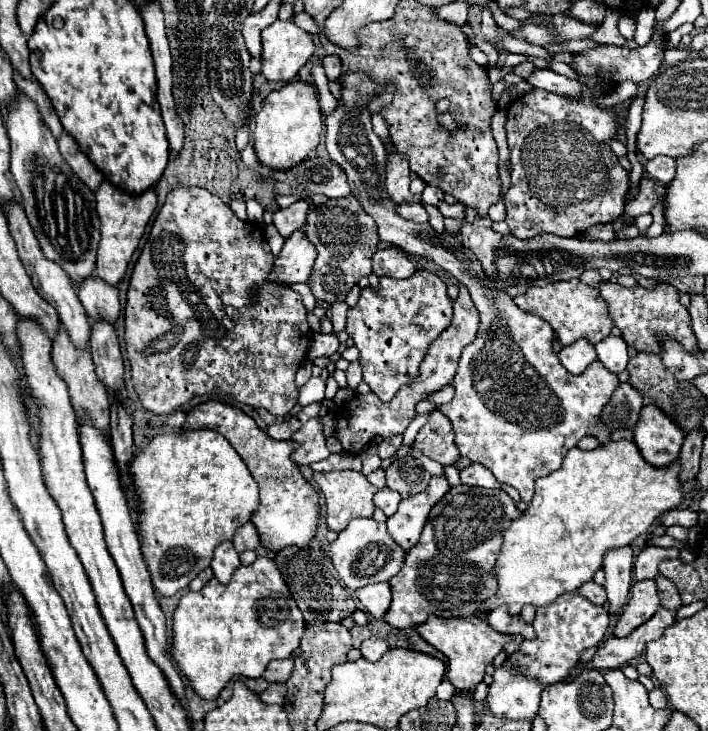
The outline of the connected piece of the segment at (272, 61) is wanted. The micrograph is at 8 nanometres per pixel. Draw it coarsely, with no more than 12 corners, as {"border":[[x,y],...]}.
{"border":[[294,21],[262,31],[262,73],[292,81],[314,55]]}

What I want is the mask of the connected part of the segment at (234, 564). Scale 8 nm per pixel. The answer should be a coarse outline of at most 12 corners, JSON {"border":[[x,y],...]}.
{"border":[[230,541],[214,549],[210,563],[214,577],[228,583],[240,567]]}

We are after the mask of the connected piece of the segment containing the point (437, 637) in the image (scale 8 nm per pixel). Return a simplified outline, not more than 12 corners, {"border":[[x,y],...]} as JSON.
{"border":[[428,619],[416,631],[472,691],[510,641],[486,619]]}

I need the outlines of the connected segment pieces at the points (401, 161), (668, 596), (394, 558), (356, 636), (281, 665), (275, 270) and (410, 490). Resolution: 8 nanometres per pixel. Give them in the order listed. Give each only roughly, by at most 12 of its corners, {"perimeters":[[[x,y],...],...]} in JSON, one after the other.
{"perimeters":[[[394,147],[386,159],[386,189],[396,203],[410,195],[408,161]],[[662,575],[654,579],[658,583],[660,605],[668,611],[680,609],[680,595]],[[352,519],[330,545],[352,591],[388,581],[406,553],[386,523]],[[354,625],[350,629],[352,647],[358,649],[362,641],[370,639],[370,629]],[[292,659],[270,661],[266,683],[284,683],[294,667]],[[302,231],[284,241],[270,283],[306,283],[314,247]],[[412,455],[394,459],[386,487],[402,499],[422,493],[430,473]]]}

